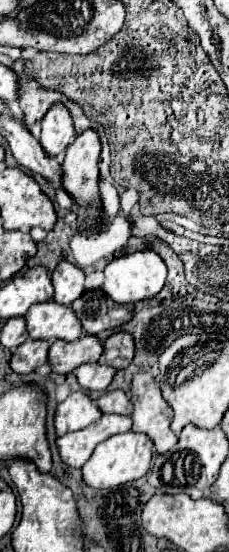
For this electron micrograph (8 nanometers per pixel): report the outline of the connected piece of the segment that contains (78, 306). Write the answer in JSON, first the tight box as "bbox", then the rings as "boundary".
{"bbox":[73,290,133,334],"boundary":[[[101,290],[83,292],[73,304],[77,316],[81,316],[87,334],[99,334],[123,326],[133,318],[133,304],[117,304],[109,300]]]}

